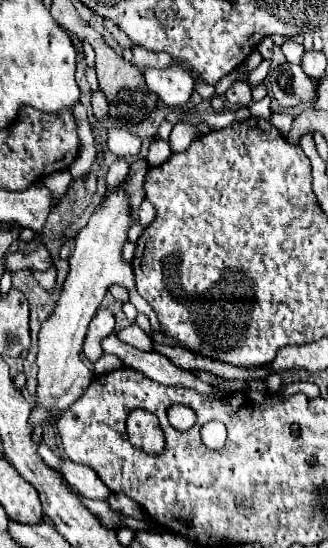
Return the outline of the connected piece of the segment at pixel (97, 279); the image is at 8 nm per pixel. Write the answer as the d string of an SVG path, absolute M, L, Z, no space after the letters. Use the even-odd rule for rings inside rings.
M115 160L109 166L109 172L107 172L109 196L101 200L101 204L91 214L87 226L75 236L75 250L69 258L69 276L63 284L61 298L55 306L55 312L49 316L49 320L41 326L41 332L39 332L37 404L59 414L63 414L65 408L69 408L87 390L87 386L91 384L95 376L93 370L89 370L81 362L81 342L85 340L89 322L95 316L111 284L125 282L125 288L131 294L131 304L139 313L147 315L154 331L161 330L154 310L135 290L131 264L121 256L123 244L127 242L127 230L133 224L129 196L121 190L121 184L127 180L127 176L129 176L129 164L125 160Z

